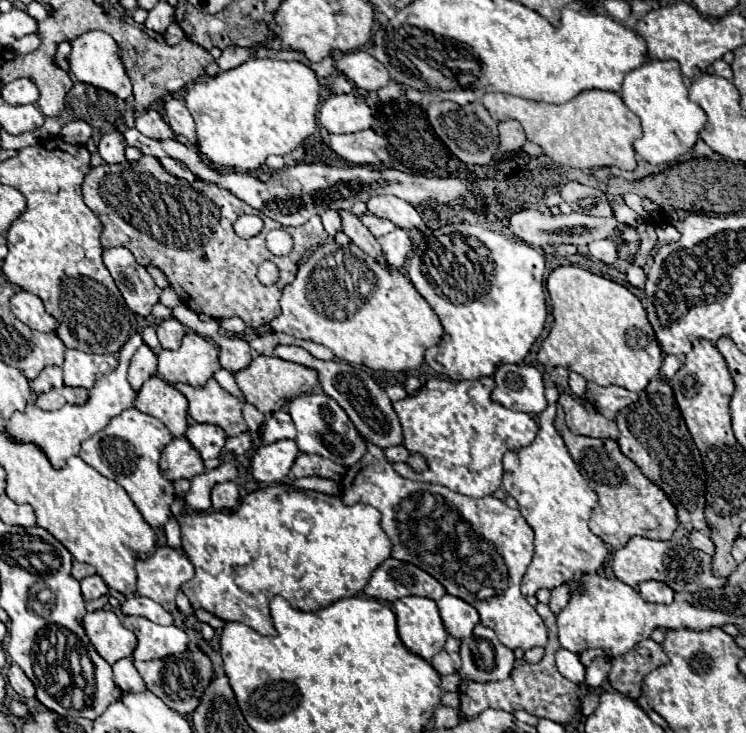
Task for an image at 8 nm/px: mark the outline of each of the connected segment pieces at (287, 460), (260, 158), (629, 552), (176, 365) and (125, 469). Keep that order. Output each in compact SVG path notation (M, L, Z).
M277 440L273 444L259 446L251 460L251 474L255 480L265 484L281 484L287 478L297 454L299 448L295 440Z
M247 60L245 64L219 72L211 80L201 80L185 94L185 106L195 118L199 152L207 156L213 164L233 168L237 172L257 170L265 164L265 158L271 154L283 156L311 138L317 130L317 112L319 112L319 80L315 72L301 62L285 60Z
M635 536L629 540L627 546L619 548L613 554L613 572L621 582L629 584L631 588L637 588L645 580L665 582L675 592L699 592L727 584L727 578L715 578L711 574L711 556L707 556L701 550L695 550L689 544L687 536L681 536L681 542L677 540L659 542L659 540Z
M189 332L179 350L159 352L159 374L167 382L203 386L221 368L217 354L217 348L207 338L197 332Z
M129 408L115 416L101 432L97 432L93 438L85 440L81 444L79 458L87 462L91 468L95 468L105 478L115 480L119 486L125 488L133 504L139 508L143 518L153 528L163 528L171 518L171 504L175 500L173 482L165 480L159 470L161 460L161 448L173 440L171 432L165 428L163 422L157 418L139 412L137 408Z

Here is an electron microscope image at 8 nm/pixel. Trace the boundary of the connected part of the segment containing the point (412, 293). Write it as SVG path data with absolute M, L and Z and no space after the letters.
M329 242L319 246L301 266L297 278L283 288L283 296L279 300L281 314L271 320L271 328L275 332L285 332L295 338L311 340L327 346L339 360L347 364L365 366L371 370L387 370L387 372L409 372L417 370L423 364L423 354L427 348L437 346L443 336L441 322L437 314L429 308L427 300L413 288L411 280L393 270L387 264L365 256L361 248L349 244L339 248L339 244Z

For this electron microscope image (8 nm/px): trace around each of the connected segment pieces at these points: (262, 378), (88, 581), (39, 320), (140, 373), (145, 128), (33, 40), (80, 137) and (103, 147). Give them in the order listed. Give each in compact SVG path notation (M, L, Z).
M257 356L257 358L253 358L253 362L247 368L235 372L233 376L235 376L235 382L237 382L243 398L263 414L281 410L291 398L305 394L305 392L311 392L313 386L317 384L315 370L305 368L301 364L295 364L295 362L281 360L277 356Z
M89 576L85 580L81 580L81 592L85 600L93 600L93 598L101 598L101 596L109 596L109 588L103 582L101 576Z
M17 290L17 294L11 298L11 310L23 324L27 324L33 330L57 332L55 316L49 316L49 312L45 312L45 304L41 302L41 298L31 292Z
M141 344L141 348L133 354L131 366L129 366L129 384L133 390L139 390L145 380L157 374L157 356L147 344Z
M147 110L145 114L137 116L135 120L135 128L149 136L149 138L155 138L155 140L169 140L169 138L175 138L175 132L173 130L161 130L161 112L157 110Z
M27 34L23 38L19 38L17 42L13 42L13 50L19 52L19 54L29 54L29 52L35 52L39 48L41 40L37 34Z
M73 120L67 126L63 126L61 130L61 138L71 142L71 144L85 144L93 134L91 124L83 122L83 120Z
M111 132L111 134L103 134L101 142L97 144L101 158L107 164L115 164L115 162L125 162L125 140L121 140L121 132Z

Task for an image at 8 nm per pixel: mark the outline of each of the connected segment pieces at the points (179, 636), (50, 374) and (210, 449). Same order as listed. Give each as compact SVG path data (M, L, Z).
M125 616L125 628L137 636L137 648L133 652L135 660L157 660L165 656L175 656L187 650L189 636L177 626L159 626L147 618Z
M47 366L41 370L41 374L31 382L31 388L41 394L49 392L51 388L61 388L63 386L63 372L59 366Z
M191 424L185 436L197 448L203 460L215 458L227 440L223 428L217 428L215 424Z

